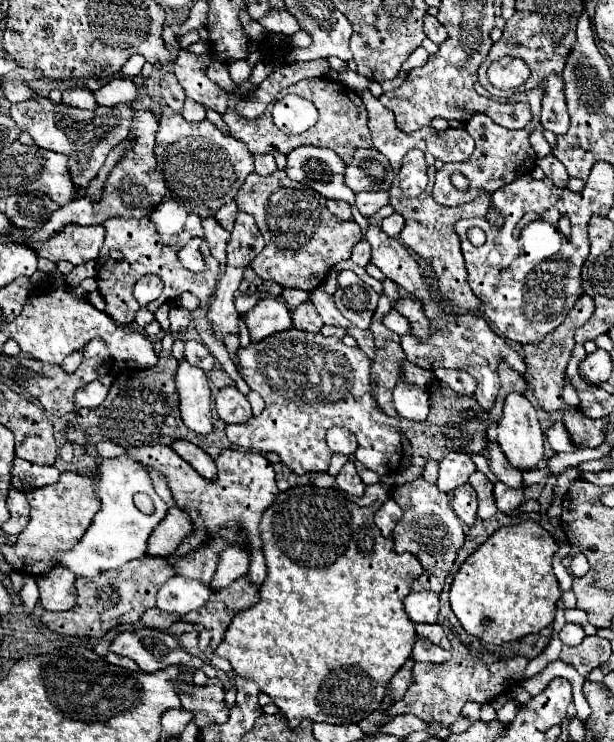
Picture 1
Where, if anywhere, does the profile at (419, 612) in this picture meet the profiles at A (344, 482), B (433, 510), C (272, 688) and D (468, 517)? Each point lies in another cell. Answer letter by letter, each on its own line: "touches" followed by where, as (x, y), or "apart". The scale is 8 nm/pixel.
A: apart
B: touches (426, 590)
C: touches (405, 611)
D: apart

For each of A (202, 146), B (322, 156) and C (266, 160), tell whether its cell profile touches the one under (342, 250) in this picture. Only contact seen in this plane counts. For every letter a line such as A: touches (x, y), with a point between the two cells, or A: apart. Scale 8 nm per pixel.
A: touches (242, 184)
B: touches (305, 184)
C: touches (264, 175)

